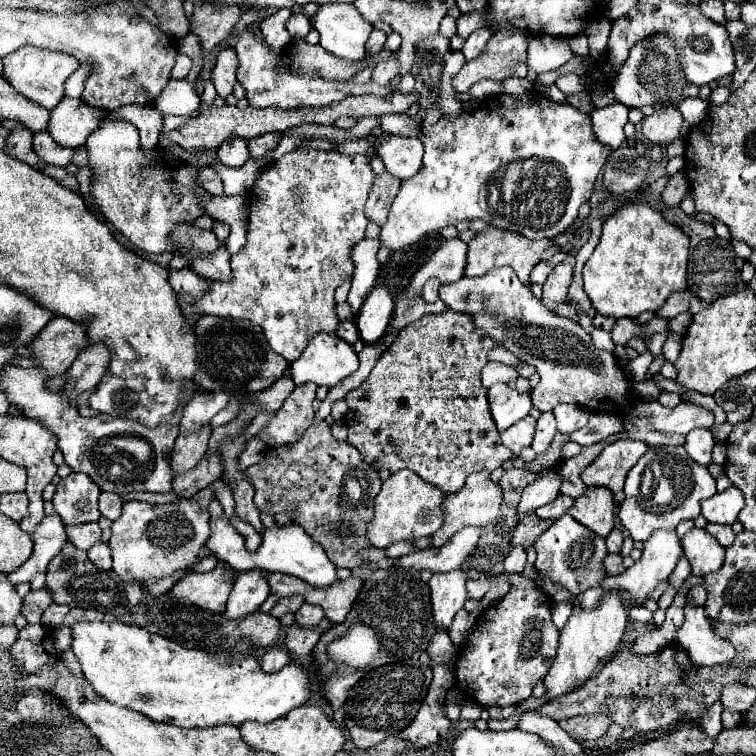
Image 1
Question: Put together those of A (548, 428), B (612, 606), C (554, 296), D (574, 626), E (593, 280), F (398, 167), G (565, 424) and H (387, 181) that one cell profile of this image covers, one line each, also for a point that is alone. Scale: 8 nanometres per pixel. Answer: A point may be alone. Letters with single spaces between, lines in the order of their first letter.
A
B D
C
E
F
G
H

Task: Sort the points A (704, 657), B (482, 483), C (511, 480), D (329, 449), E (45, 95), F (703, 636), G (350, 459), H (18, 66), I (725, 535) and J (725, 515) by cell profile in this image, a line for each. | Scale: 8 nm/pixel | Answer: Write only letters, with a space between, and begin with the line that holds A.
A F
B
C
D G
E H
I
J

